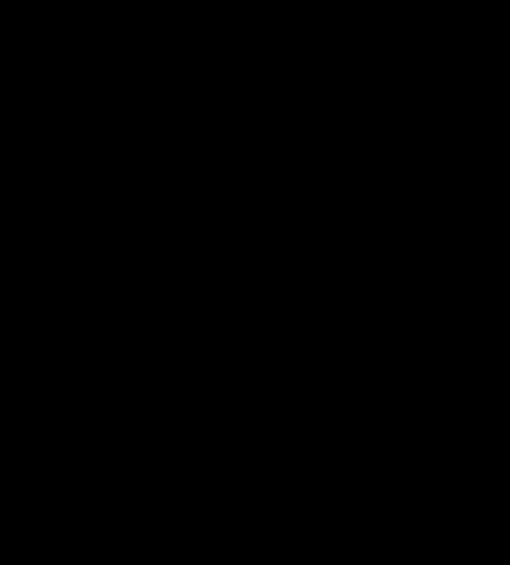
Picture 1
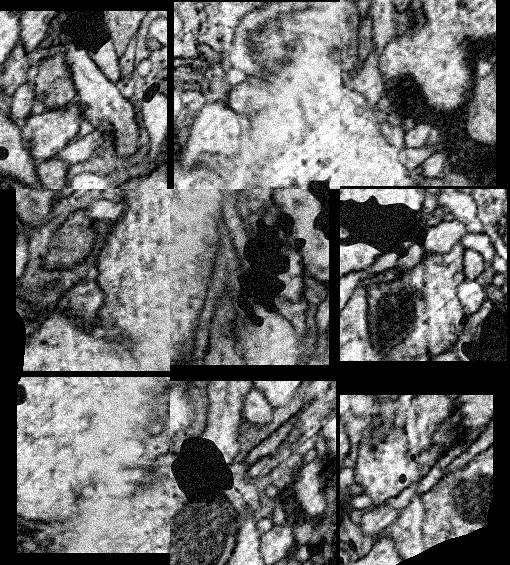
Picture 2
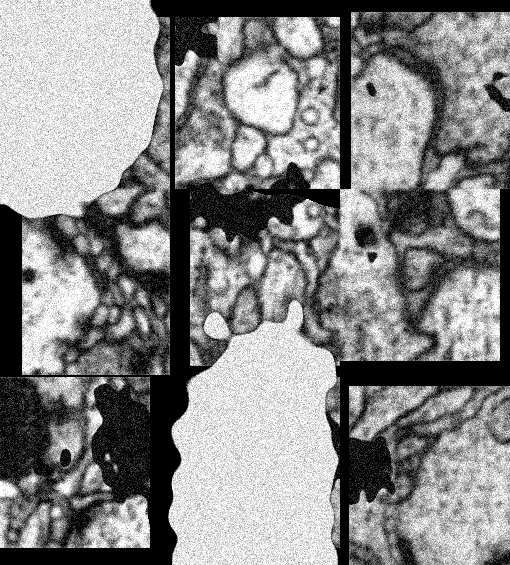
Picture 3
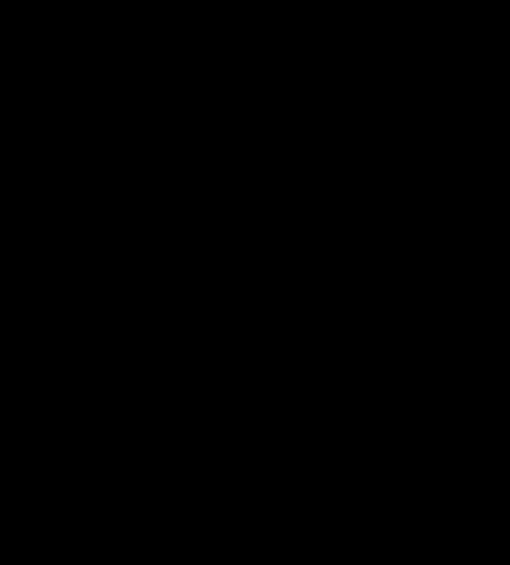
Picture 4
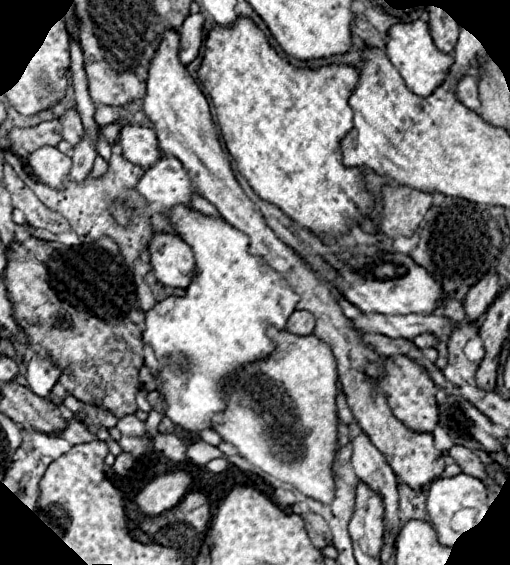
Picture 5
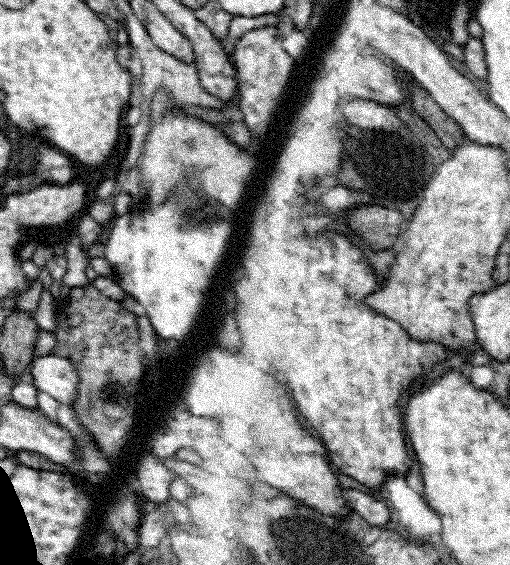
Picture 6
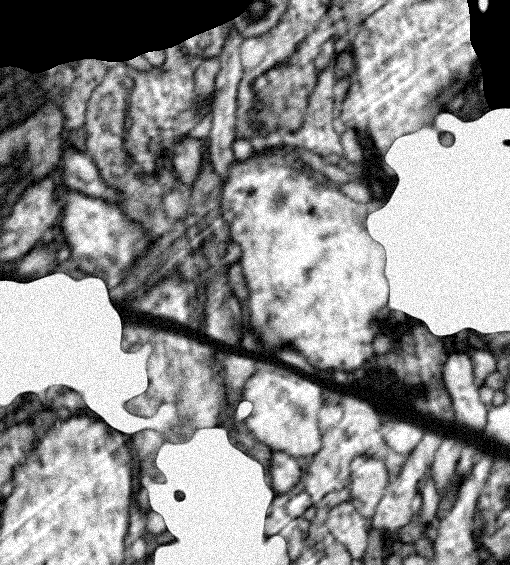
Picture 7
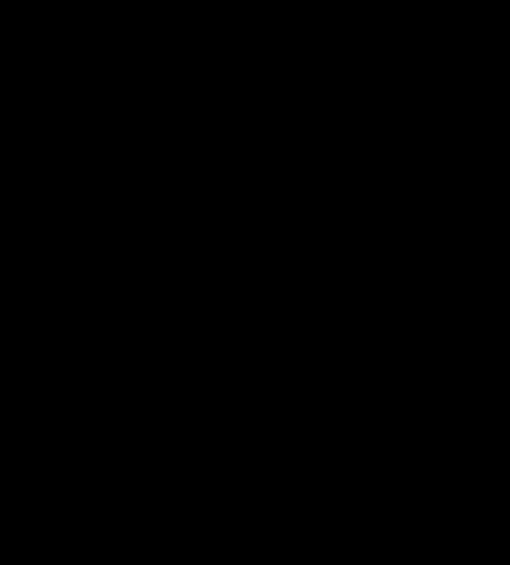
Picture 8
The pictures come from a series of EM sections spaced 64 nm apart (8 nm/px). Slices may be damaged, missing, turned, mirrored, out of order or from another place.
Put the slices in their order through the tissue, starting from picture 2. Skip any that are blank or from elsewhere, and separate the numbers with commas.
2, 7, 3, 6, 5

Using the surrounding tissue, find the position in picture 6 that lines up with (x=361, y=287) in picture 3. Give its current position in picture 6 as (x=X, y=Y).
(x=449, y=247)

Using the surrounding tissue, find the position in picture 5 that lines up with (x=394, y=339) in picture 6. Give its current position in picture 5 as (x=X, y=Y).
(x=337, y=117)

